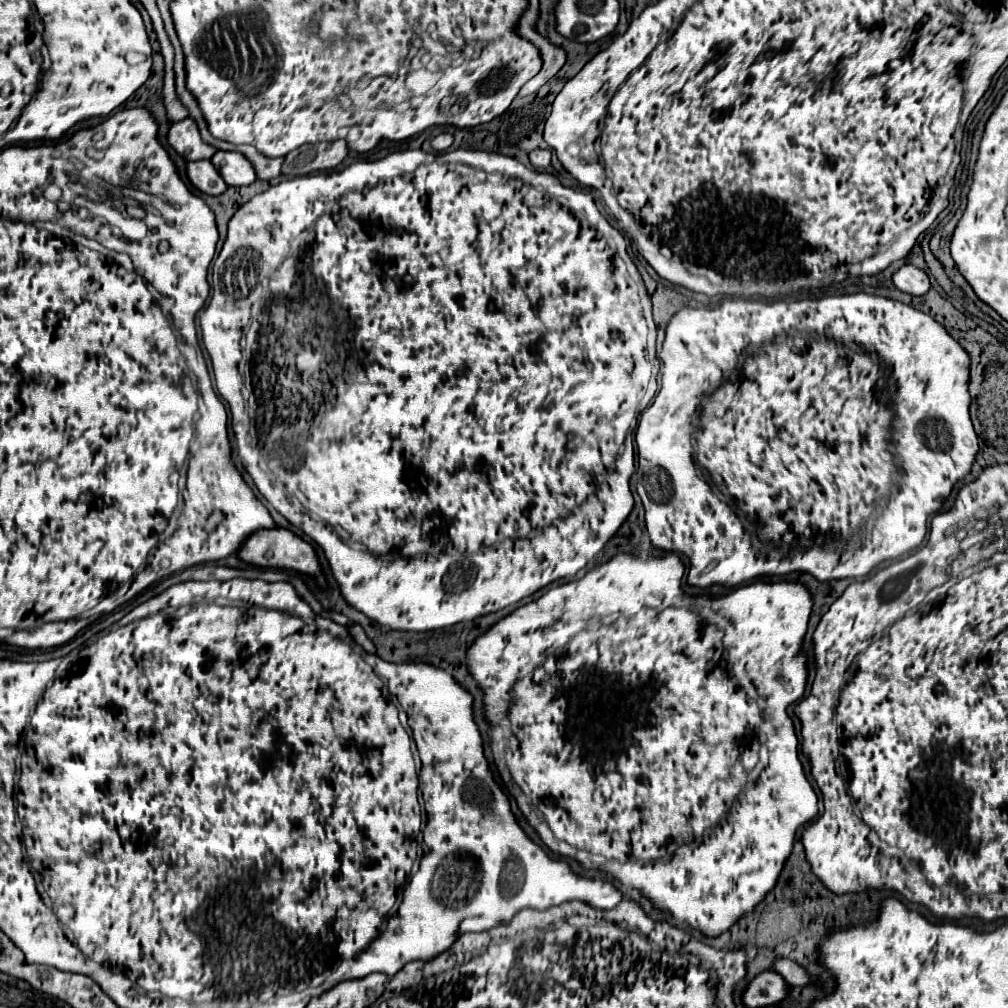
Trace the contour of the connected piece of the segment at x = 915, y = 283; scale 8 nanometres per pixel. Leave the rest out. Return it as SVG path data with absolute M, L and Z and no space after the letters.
M904 265L900 267L894 277L892 277L894 285L904 291L904 293L910 293L910 295L926 295L928 289L930 289L930 279L928 275L914 267L914 265Z

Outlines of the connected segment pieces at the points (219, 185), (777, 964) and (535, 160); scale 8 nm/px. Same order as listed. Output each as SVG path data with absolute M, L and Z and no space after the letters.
M210 161L186 163L186 175L190 183L206 195L220 195L228 189L228 185L220 179L220 173L214 169Z
M774 959L774 965L772 969L776 973L780 973L784 977L786 983L790 985L806 985L810 979L808 979L808 973L796 963L796 961L790 961L790 959Z
M536 149L528 157L536 169L546 169L550 165L550 149Z

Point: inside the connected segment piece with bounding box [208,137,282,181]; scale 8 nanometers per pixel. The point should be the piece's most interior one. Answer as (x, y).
(266, 169)

